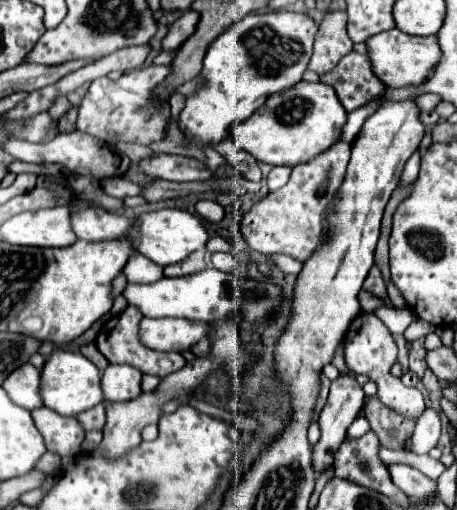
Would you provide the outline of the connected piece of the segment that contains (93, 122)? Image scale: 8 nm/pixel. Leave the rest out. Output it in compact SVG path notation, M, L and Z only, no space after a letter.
M146 66L128 74L122 74L120 80L112 82L110 78L100 78L90 84L86 98L82 100L80 114L78 114L78 128L82 132L94 134L108 144L114 144L114 138L122 138L126 142L150 144L164 136L166 116L170 112L168 102L164 106L154 106L154 88L164 80L170 72L170 66Z

